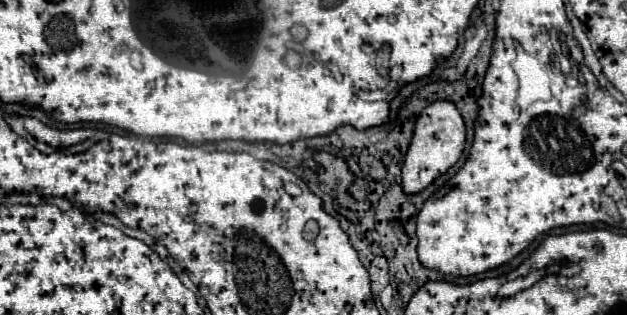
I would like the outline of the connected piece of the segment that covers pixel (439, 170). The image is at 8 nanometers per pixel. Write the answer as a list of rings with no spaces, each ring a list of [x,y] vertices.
[[[439,100],[439,102],[429,104],[421,112],[421,116],[417,118],[413,140],[407,150],[405,164],[401,168],[403,192],[417,194],[417,192],[425,190],[435,178],[445,174],[461,158],[463,148],[465,148],[465,124],[463,124],[461,112],[455,108],[455,104],[447,102],[447,100]]]

